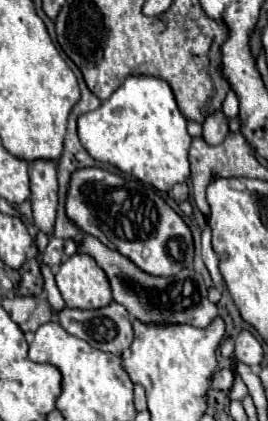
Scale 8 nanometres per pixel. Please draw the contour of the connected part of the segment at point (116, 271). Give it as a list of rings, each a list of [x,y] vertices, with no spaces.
[[[83,233],[83,239],[77,241],[77,249],[79,249],[79,253],[85,253],[95,259],[95,263],[105,271],[105,275],[111,283],[113,299],[117,303],[121,303],[133,319],[137,319],[141,323],[147,323],[147,325],[159,325],[159,323],[183,325],[183,323],[187,323],[187,325],[205,329],[219,315],[217,305],[207,299],[207,285],[197,271],[183,269],[175,277],[149,275],[149,273],[141,271],[125,255],[121,255],[115,249],[105,247],[97,237],[93,237],[89,233]]]

